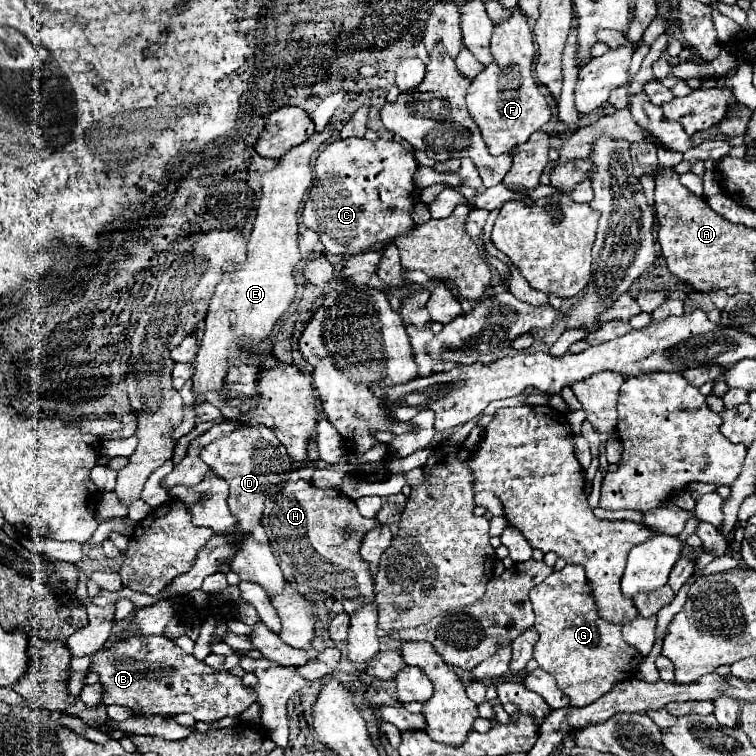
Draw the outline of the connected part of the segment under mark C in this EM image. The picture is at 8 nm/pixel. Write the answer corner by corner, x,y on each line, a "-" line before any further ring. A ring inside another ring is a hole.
339,139
327,145
315,159
315,165
313,165
315,179
309,191
309,199
303,207
301,219
305,227
311,227
319,233
321,243
333,255
343,255
343,257
357,255
357,253
377,249
385,243
391,243
395,237
407,235
415,227
411,219
411,211
415,205
415,201
411,199
411,193
415,191
415,185
413,185
415,169
417,169
415,155
397,141

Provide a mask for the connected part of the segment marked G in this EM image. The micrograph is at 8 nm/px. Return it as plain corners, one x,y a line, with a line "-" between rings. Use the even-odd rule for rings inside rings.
567,565
563,571
551,573
543,583
531,589
529,599
539,633
533,657
543,671
555,677
557,687
571,705
585,707
611,691
615,683
635,677
643,655
623,641
619,623
607,623
599,617
583,567

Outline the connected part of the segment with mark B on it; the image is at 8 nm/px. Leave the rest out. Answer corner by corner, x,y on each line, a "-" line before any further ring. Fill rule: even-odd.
161,635
129,637
95,651
89,659
89,671
95,671
103,685
103,705
125,705
133,715
175,717
189,713
197,721
211,723
223,717
237,717
257,701
255,689
243,687
241,677
207,667

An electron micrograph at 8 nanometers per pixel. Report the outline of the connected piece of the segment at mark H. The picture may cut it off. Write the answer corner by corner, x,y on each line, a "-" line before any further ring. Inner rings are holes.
301,479
283,481
281,491
265,501
261,523
273,555
293,569
297,583
339,599
347,613
375,601
373,575
359,557
359,539
371,531
377,521
361,517
357,505
343,491
317,489
311,481
-
343,527
355,533
351,541
343,539

